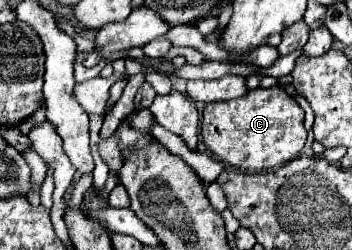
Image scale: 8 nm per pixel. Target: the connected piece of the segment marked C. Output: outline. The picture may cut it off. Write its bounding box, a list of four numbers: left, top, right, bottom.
[201,87,307,171]

